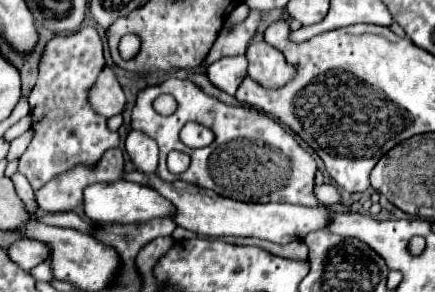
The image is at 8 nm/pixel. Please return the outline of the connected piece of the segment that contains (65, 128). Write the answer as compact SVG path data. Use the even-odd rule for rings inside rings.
M81 26L75 34L53 36L39 60L39 78L31 90L31 128L35 132L29 148L19 160L19 172L39 190L59 172L77 164L93 166L105 150L119 146L119 134L107 128L107 118L95 114L87 102L87 90L105 66L103 38L93 26Z

